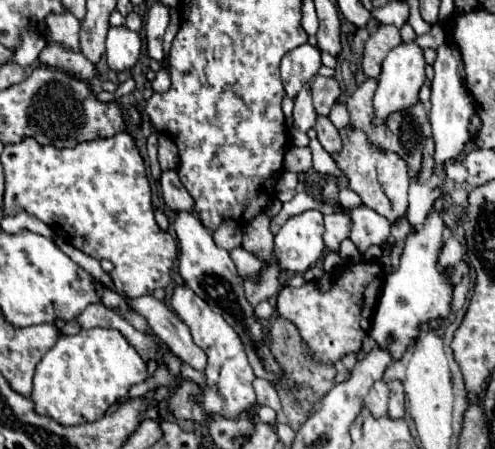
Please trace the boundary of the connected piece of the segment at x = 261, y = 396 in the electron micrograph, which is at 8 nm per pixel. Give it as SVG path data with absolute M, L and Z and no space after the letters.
M255 378L253 388L255 388L255 394L257 394L257 404L265 404L265 406L271 406L273 410L281 412L281 402L279 402L277 390L273 388L271 382L267 382L263 378Z

